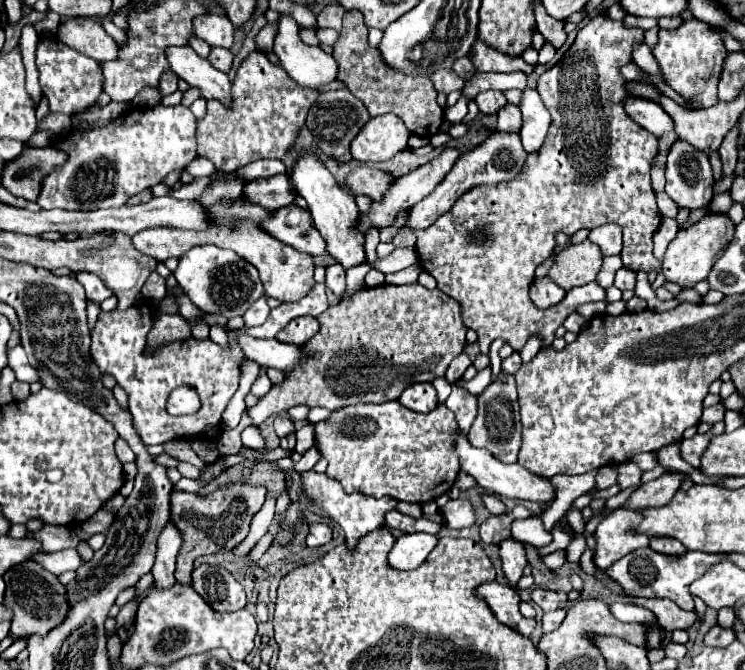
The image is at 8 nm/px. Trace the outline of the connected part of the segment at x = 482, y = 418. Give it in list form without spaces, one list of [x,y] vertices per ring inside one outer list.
[[[500,373],[494,383],[490,383],[482,395],[478,395],[478,417],[468,433],[470,445],[488,449],[498,461],[502,463],[516,463],[518,449],[520,449],[520,407],[516,405],[516,383],[514,377],[508,373]]]

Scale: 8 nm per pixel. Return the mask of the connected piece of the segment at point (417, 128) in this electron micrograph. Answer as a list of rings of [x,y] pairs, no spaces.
[[[346,11],[344,13],[344,26],[338,41],[334,43],[332,57],[338,63],[338,75],[336,79],[344,83],[348,91],[352,91],[368,109],[370,117],[394,113],[398,115],[406,127],[420,135],[420,137],[434,137],[440,131],[440,125],[444,123],[444,109],[436,103],[436,89],[430,81],[430,77],[418,75],[408,77],[400,71],[394,71],[386,65],[380,51],[376,47],[368,45],[368,27],[364,25],[360,11]]]

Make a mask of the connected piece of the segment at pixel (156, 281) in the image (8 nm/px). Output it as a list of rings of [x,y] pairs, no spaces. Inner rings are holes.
[[[153,271],[140,292],[145,299],[160,301],[167,295],[166,280],[157,272]]]

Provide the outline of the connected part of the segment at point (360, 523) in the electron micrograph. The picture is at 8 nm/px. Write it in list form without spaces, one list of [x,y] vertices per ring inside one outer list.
[[[316,471],[302,473],[302,487],[304,487],[304,493],[302,493],[300,503],[290,503],[290,505],[288,505],[288,511],[286,511],[286,515],[284,515],[284,519],[282,519],[282,529],[280,529],[280,533],[278,533],[276,539],[274,539],[274,541],[280,543],[280,545],[286,545],[286,543],[292,539],[292,535],[288,533],[288,527],[294,527],[294,523],[300,521],[300,513],[302,513],[302,509],[306,507],[308,501],[314,501],[316,505],[320,505],[320,507],[344,529],[344,533],[346,533],[344,543],[346,543],[348,547],[352,547],[352,549],[356,547],[356,543],[358,543],[360,537],[364,537],[366,533],[370,533],[370,531],[374,531],[374,529],[382,527],[382,523],[384,523],[384,513],[390,511],[390,509],[394,509],[396,503],[398,503],[398,501],[392,501],[392,499],[388,499],[388,497],[374,499],[374,497],[364,497],[362,493],[348,495],[348,493],[344,493],[344,489],[342,489],[340,483],[332,481],[332,479],[326,477],[326,475],[320,475],[320,473],[316,473]]]

